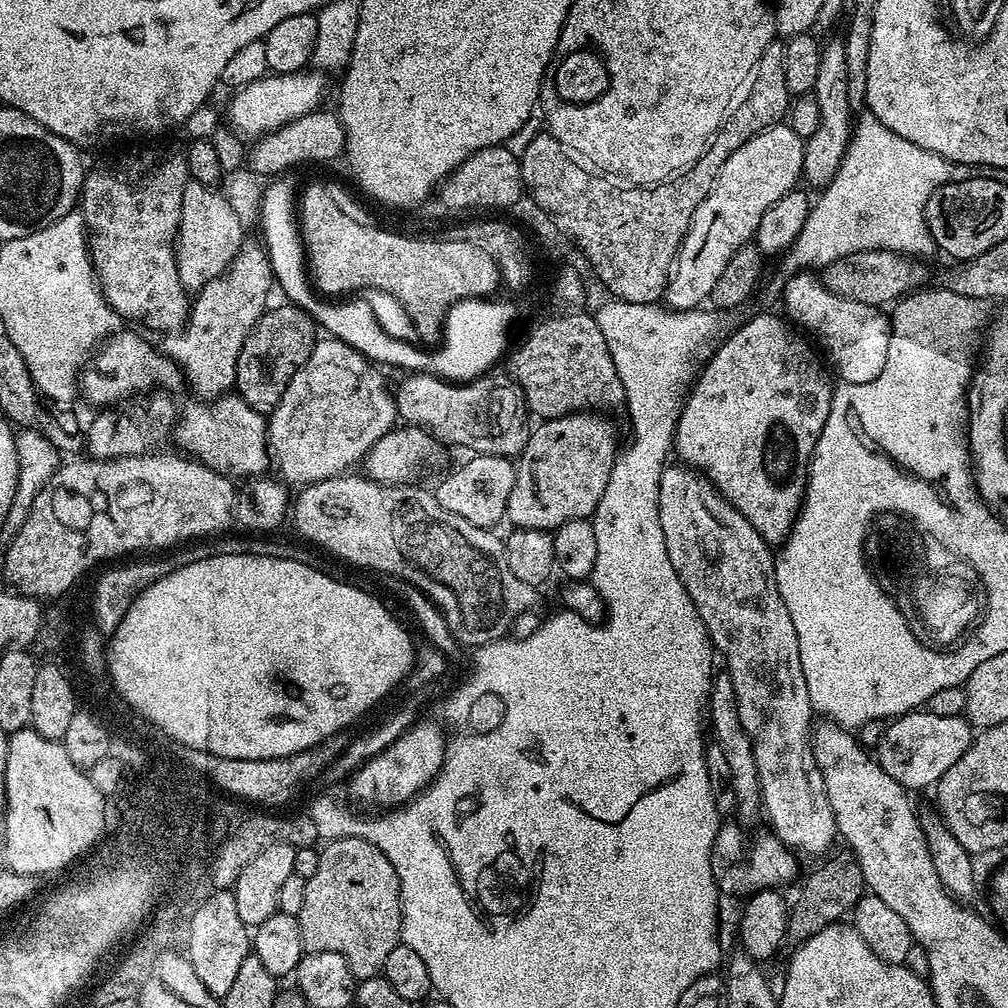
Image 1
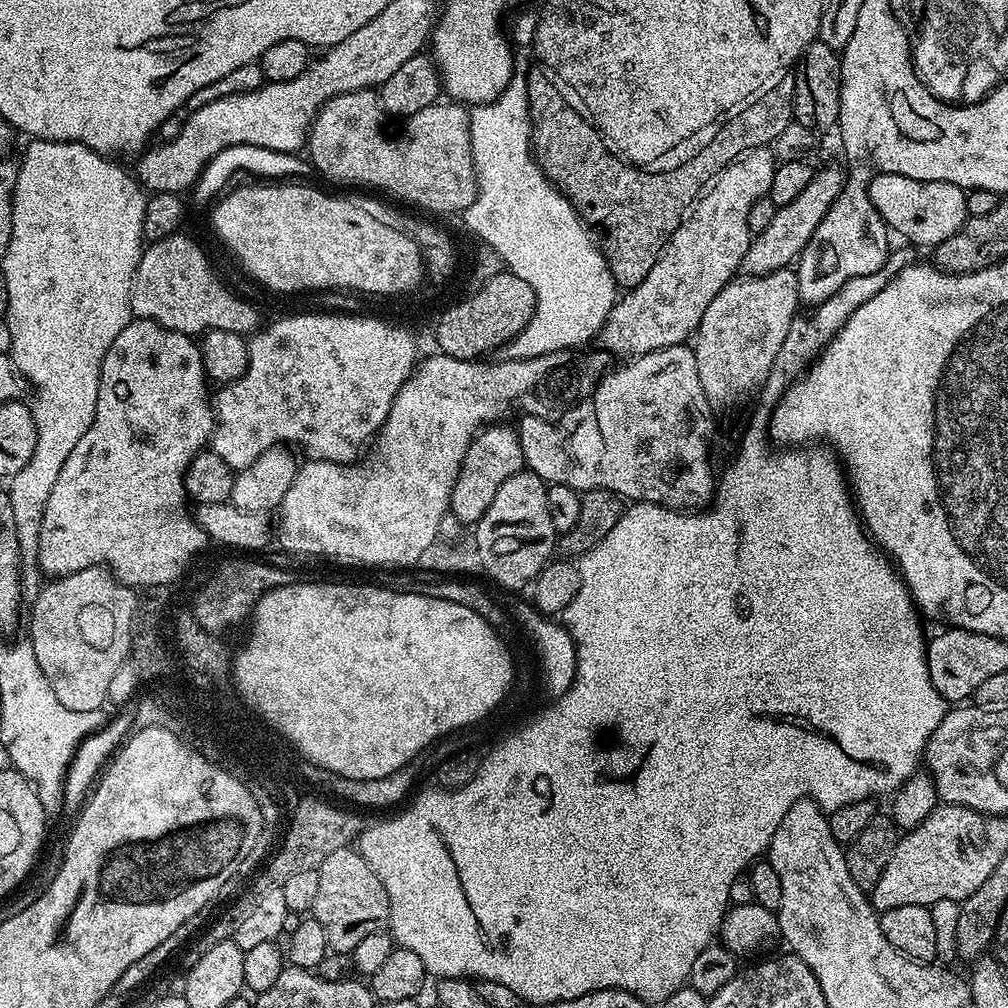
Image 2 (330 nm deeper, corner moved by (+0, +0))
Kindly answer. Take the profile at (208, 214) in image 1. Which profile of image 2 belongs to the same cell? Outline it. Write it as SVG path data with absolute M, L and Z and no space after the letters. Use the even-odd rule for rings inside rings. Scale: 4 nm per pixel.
M173 234L151 241L141 252L132 283L133 317L153 320L190 337L209 330L230 330L241 334L257 331L262 324L259 310L250 301L235 296L216 277L207 254L184 235Z

